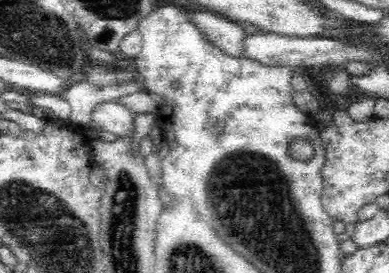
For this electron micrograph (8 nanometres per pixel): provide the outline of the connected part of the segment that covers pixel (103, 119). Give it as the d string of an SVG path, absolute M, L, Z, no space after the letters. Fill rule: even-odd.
M115 101L100 103L93 114L93 124L110 131L116 139L133 139L136 136L136 114Z

